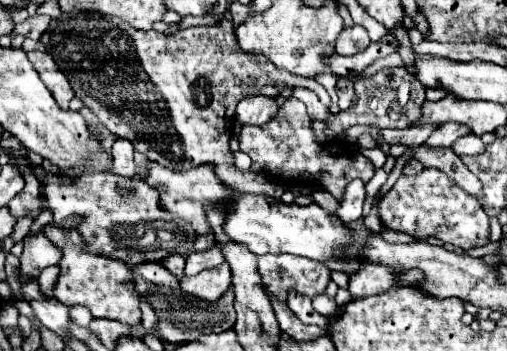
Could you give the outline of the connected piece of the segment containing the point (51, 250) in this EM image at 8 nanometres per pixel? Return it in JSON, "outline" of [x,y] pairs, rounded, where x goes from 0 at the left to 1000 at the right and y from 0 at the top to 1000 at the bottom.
{"outline":[[[85,650],[57,661],[45,678],[45,724],[41,724],[41,798],[49,803],[57,786],[73,792],[77,775],[93,758],[105,758],[116,746],[116,707],[85,672]]]}

